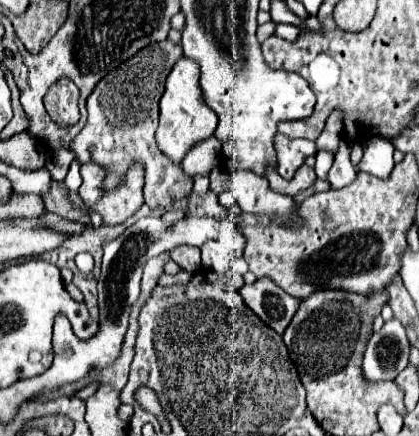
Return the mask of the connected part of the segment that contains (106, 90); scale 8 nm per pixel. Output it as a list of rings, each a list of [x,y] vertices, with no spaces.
[[[163,41],[147,45],[115,71],[107,73],[87,97],[87,123],[69,145],[79,163],[95,161],[107,167],[107,189],[119,185],[125,169],[129,169],[133,161],[139,161],[145,167],[143,191],[145,203],[151,209],[169,209],[173,201],[187,197],[193,189],[193,179],[183,173],[181,165],[167,159],[155,141],[155,131],[159,125],[159,99],[165,91],[165,79],[181,55],[181,45]]]

